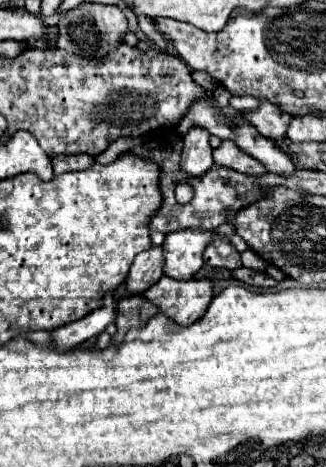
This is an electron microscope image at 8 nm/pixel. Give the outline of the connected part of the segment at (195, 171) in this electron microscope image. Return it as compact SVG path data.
M193 127L183 137L183 155L181 169L189 175L203 175L213 165L213 147L209 145L209 131L201 127Z

